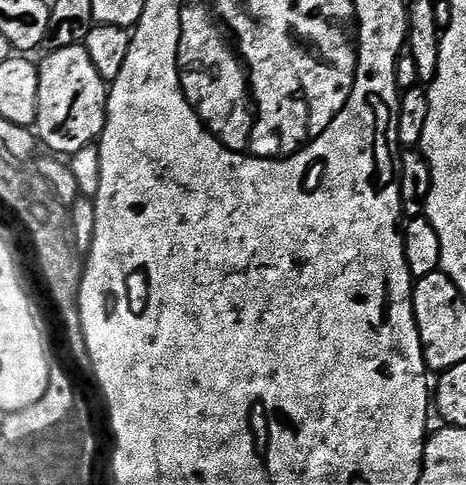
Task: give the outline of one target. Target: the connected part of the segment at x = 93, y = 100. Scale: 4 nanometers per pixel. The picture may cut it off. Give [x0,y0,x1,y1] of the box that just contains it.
[33,44,108,155]

